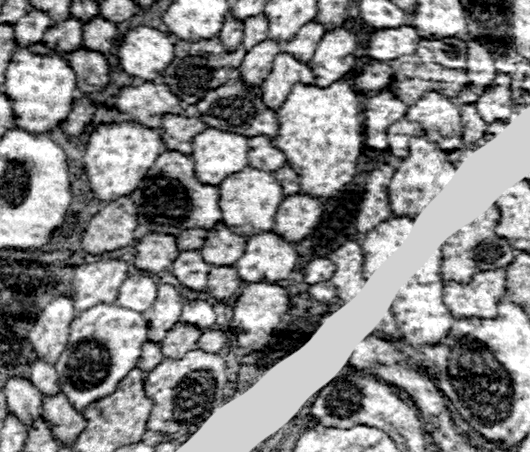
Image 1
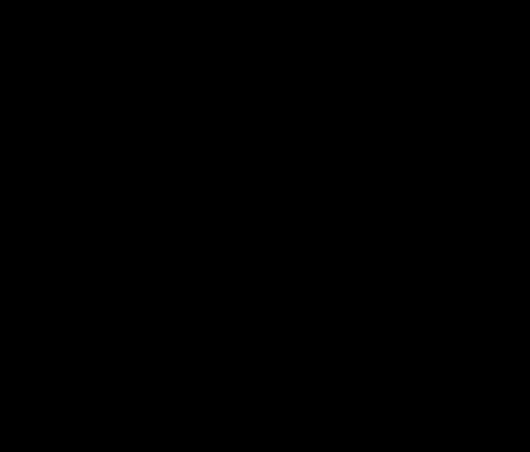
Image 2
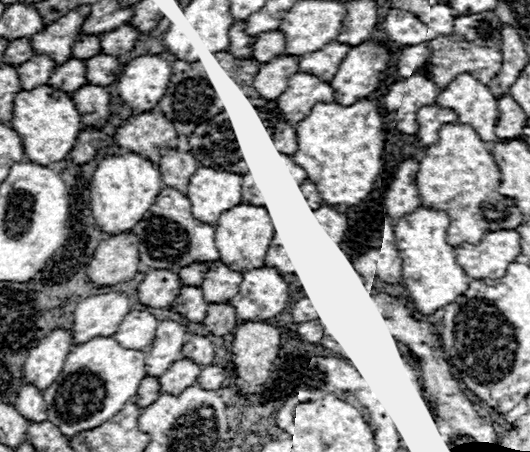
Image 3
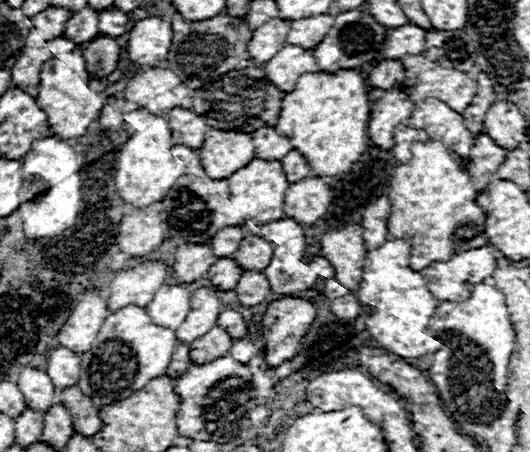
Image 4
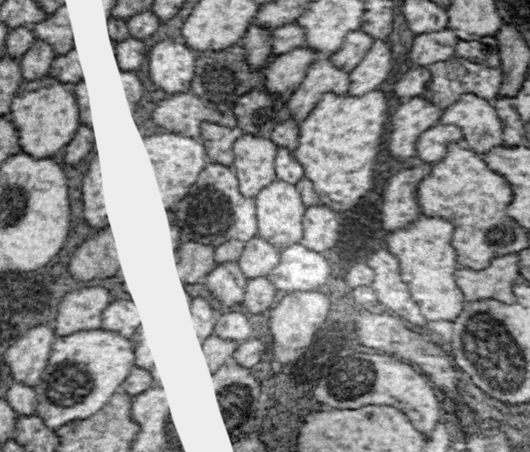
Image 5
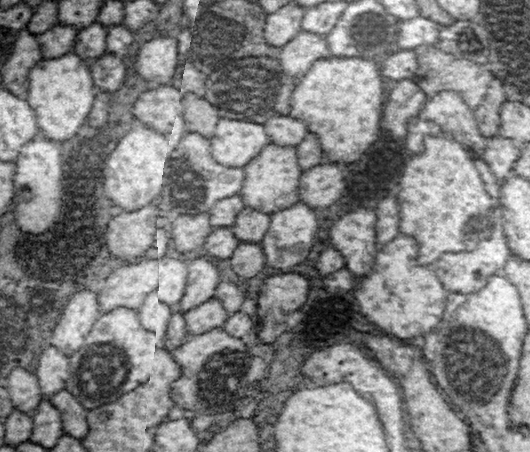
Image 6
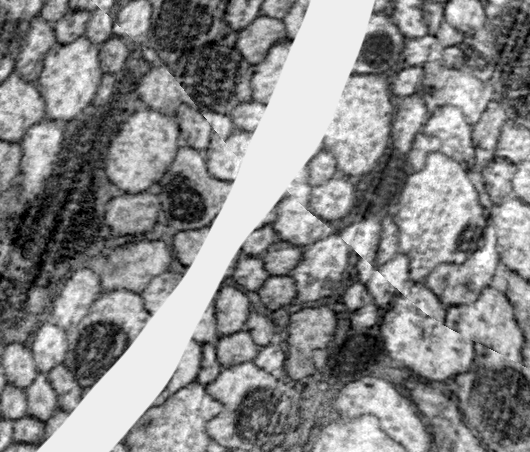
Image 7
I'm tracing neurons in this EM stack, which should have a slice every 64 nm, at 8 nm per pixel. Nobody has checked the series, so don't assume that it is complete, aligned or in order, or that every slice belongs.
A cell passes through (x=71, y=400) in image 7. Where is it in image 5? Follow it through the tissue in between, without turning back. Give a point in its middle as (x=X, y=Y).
(x=30, y=432)

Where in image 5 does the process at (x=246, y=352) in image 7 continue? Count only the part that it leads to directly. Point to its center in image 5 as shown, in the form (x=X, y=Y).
(x=215, y=353)

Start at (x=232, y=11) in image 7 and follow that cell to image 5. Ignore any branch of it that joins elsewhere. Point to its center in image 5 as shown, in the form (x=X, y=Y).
(x=283, y=78)

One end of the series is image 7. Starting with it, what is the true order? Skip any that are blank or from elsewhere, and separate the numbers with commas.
7, 6, 4, 3, 1, 5

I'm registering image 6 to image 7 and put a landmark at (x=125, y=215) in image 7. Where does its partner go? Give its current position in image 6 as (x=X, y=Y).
(x=124, y=229)

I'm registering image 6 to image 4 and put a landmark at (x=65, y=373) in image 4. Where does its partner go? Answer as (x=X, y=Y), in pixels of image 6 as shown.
(x=53, y=381)

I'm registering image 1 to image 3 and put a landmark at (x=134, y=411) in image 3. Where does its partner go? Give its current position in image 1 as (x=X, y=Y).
(x=140, y=372)

